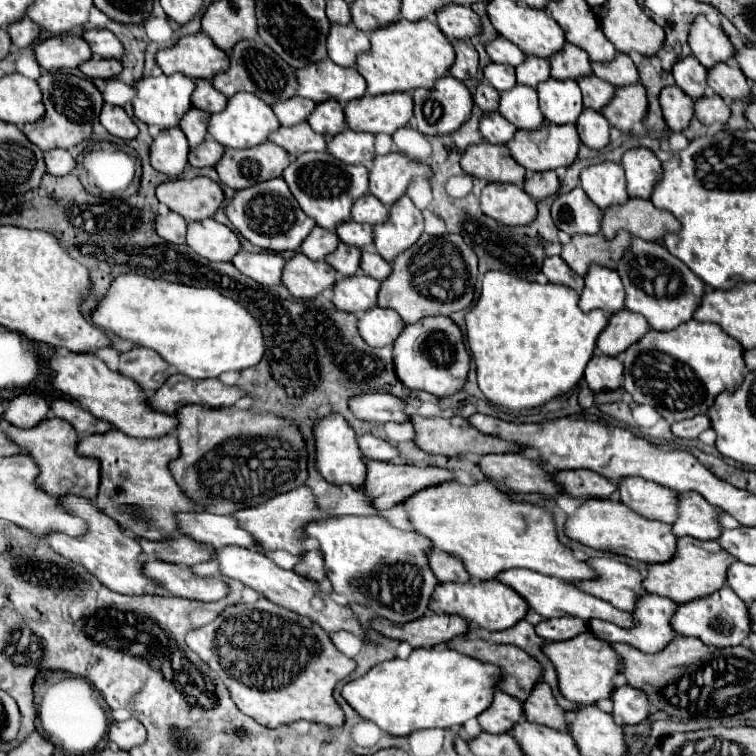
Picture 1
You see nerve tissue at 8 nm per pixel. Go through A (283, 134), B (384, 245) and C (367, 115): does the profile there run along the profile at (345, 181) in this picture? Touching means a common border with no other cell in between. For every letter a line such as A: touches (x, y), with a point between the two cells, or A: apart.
A: touches (309, 151)
B: apart
C: apart

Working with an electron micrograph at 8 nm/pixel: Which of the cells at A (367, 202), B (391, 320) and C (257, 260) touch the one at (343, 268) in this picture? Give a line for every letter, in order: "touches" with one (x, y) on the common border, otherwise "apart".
A: apart
B: apart
C: apart

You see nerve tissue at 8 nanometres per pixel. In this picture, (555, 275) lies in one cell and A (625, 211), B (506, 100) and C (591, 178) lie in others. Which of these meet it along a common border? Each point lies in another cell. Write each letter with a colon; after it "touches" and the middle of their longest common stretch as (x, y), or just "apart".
A: apart
B: apart
C: apart

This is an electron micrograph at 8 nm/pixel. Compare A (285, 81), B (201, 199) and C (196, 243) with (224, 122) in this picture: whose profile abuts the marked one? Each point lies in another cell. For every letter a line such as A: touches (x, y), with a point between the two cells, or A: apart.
A: touches (251, 94)
B: apart
C: apart

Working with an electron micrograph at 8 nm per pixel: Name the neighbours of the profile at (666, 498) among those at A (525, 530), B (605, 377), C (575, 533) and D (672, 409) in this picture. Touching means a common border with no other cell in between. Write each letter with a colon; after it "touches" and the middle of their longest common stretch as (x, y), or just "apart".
A: apart
B: apart
C: touches (639, 513)
D: apart

